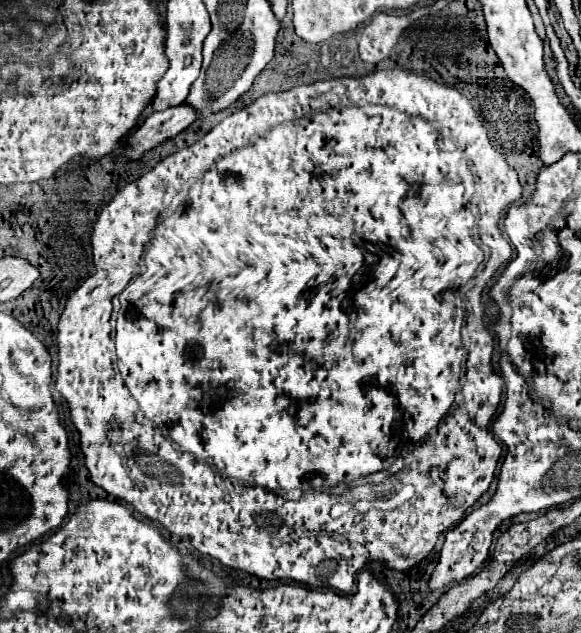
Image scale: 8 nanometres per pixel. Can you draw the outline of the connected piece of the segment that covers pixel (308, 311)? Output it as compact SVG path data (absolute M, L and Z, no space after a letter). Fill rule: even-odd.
M396 68L396 70L376 70L374 74L360 76L360 78L332 78L332 80L320 80L320 82L314 82L314 84L308 84L308 86L296 86L296 88L292 88L292 90L278 92L278 94L266 94L266 96L260 96L256 102L252 102L252 104L246 106L244 110L238 110L238 112L234 112L232 116L228 116L226 120L222 120L220 124L216 124L216 126L214 126L202 140L198 140L196 144L192 144L192 146L188 146L188 148L184 148L184 150L180 150L180 152L176 152L176 154L164 158L156 168L152 168L150 172L146 172L144 176L140 176L140 178L134 180L132 184L124 186L124 188L112 198L112 202L102 210L100 218L98 218L96 224L94 224L94 232L92 232L92 250L94 250L94 260L92 260L92 262L94 262L94 266L96 266L96 272L94 272L90 278L86 278L84 284L82 284L78 290L74 290L74 294L68 298L66 308L64 308L64 312L62 312L62 318L60 318L60 324L58 324L58 356L60 356L60 364L58 364L58 376L56 376L56 390L66 398L68 406L70 406L70 418L72 418L74 426L80 430L82 452L84 452L84 456L86 456L86 468L88 468L88 472L90 472L92 482L98 484L100 488L104 488L110 496L128 502L136 512L144 514L144 516L150 518L152 522L158 522L158 524L164 526L170 534L180 536L180 538L190 538L192 546L194 546L198 552L208 554L208 556L220 560L224 566L240 568L240 570L244 570L244 572L250 572L250 574L254 574L254 576L258 576L258 578L266 578L266 580L292 578L292 580L298 580L298 582L302 582L302 584L312 586L312 588L336 588L336 590L348 594L348 592L352 590L352 586L354 586L354 578L356 578L356 574L358 574L360 570L364 570L370 562L386 562L388 568L394 568L394 570L408 570L410 566L414 566L414 564L418 564L420 560L424 560L424 558L434 550L434 544L436 544L438 536L440 536L442 532L450 530L456 522L460 522L460 520L464 518L466 510L468 510L468 508L470 508L470 506L472 506L472 504L474 504L474 502L476 502L476 500L490 488L490 484L492 484L492 480L494 480L494 470L496 470L498 458L500 458L500 454L502 454L502 446L496 442L491 430L488 430L488 428L490 428L490 422L492 422L492 418L494 418L494 412L496 412L496 408L498 408L498 404L500 404L504 383L502 378L500 378L498 374L494 374L494 370L492 370L492 362L490 362L490 358L492 358L492 352L494 352L494 337L492 334L490 335L490 330L486 323L484 323L484 326L486 326L488 332L484 332L484 334L488 334L488 336L470 336L470 340L476 342L476 348L466 348L466 350L468 350L468 360L466 360L466 376L464 376L464 386L462 386L462 396L464 396L464 400L462 400L462 404L458 404L450 414L446 414L446 412L448 412L448 408L452 406L456 392L460 390L460 380L458 380L458 376L460 376L460 364L462 364L462 360L466 358L466 350L462 348L462 338L460 338L460 328L462 328L462 322L464 322L462 296L465 293L472 294L472 318L482 318L482 312L484 312L484 308L482 308L482 304L480 304L482 290L486 288L486 282L494 276L494 272L498 270L498 266L504 264L504 262L510 258L510 254L512 254L510 244L506 242L506 238L504 238L504 236L500 234L500 230L498 230L498 220L500 220L502 212L506 212L506 208L508 208L510 204L514 204L520 196L522 196L522 186L520 186L520 182L518 182L516 172L506 164L504 156L492 148L492 144L490 144L490 140L488 140L488 132L486 132L486 128L482 126L482 122L480 122L478 114L474 112L472 104L468 102L468 98L462 96L462 94L460 94L458 90L454 90L454 88L448 88L448 86L444 86L444 84L434 82L434 80L428 78L428 76L420 76L420 74L406 72L406 70L398 70L398 68ZM474 236L480 236L480 240L484 242L484 246L488 246L488 252L484 252L484 250L474 242ZM125 262L134 262L134 264L128 266L128 268L124 268ZM116 294L120 294L120 304L122 304L122 306L120 306L118 322L116 322L115 342L115 324L110 323L110 320L113 313L112 298L114 298ZM432 426L438 426L438 428L436 428L434 436L428 436L428 438L422 442L420 452L418 452L420 462L414 462L410 468L404 468L404 472L402 472L404 476L418 476L418 478L416 478L416 484L414 484L414 486L416 486L416 494L414 494L414 498L408 500L408 502L404 502L400 508L396 508L396 538L394 538L394 542L392 542L392 536L390 536L390 538L388 538L388 536L378 538L378 544L376 544L376 540L372 540L372 538L370 538L370 540L368 540L368 538L362 540L362 538L360 538L362 534L358 532L360 528L354 528L354 532L352 532L352 512L348 512L348 514L344 514L344 516L340 516L340 518L332 518L332 516L330 516L330 508L337 503L339 498L324 490L315 490L324 488L324 486L334 486L334 484L340 484L340 482L344 482L344 484L352 484L352 482L354 482L358 476L362 476L362 474L370 474L370 472L388 468L398 456L402 456L404 452L410 450L410 444L422 440L422 438L432 430ZM216 466L220 466L220 470L224 470L224 474L228 474L232 480L230 480L228 476L216 472ZM294 488L308 491L305 491L304 494L300 496L300 500L288 500L288 498L276 494L276 492L282 492L282 494L284 494L284 492L290 492L290 490L294 490Z

